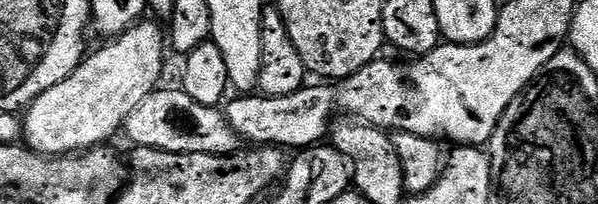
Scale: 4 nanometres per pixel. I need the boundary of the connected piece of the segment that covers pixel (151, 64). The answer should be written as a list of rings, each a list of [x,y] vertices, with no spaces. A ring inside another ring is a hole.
[[[136,23],[126,32],[114,37],[104,48],[99,48],[95,53],[88,55],[57,86],[45,90],[32,104],[27,105],[22,123],[22,139],[26,147],[41,156],[65,156],[76,152],[86,152],[87,149],[103,146],[108,143],[107,139],[115,131],[122,129],[127,123],[129,114],[141,106],[143,99],[150,92],[160,87],[159,75],[163,72],[163,48],[165,52],[165,32],[155,24]]]

